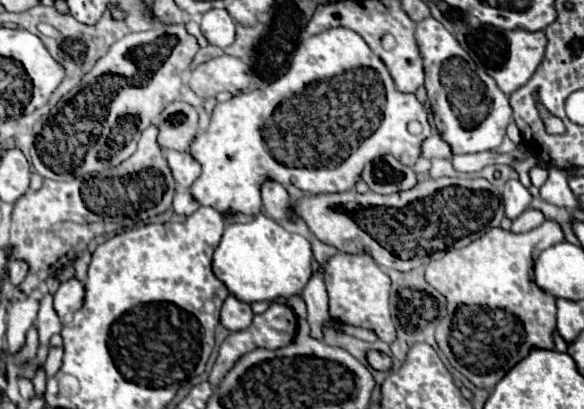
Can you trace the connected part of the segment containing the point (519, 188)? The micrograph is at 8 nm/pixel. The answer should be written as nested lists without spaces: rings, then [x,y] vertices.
[[[513,178],[513,180],[509,180],[505,184],[503,200],[505,200],[505,214],[507,214],[507,218],[515,220],[529,206],[531,194],[517,178]]]

